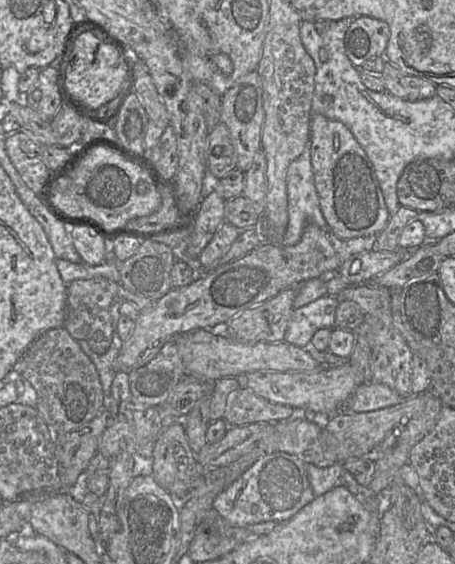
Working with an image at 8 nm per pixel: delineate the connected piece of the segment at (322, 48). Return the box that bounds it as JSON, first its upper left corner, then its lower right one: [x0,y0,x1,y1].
[300,17,352,61]

